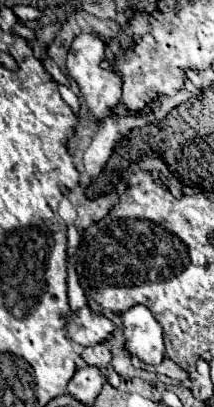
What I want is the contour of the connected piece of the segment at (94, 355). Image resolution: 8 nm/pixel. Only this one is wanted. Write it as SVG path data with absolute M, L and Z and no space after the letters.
M99 343L95 347L87 347L83 351L83 359L87 365L97 365L97 367L109 367L111 363L111 349L107 343Z

